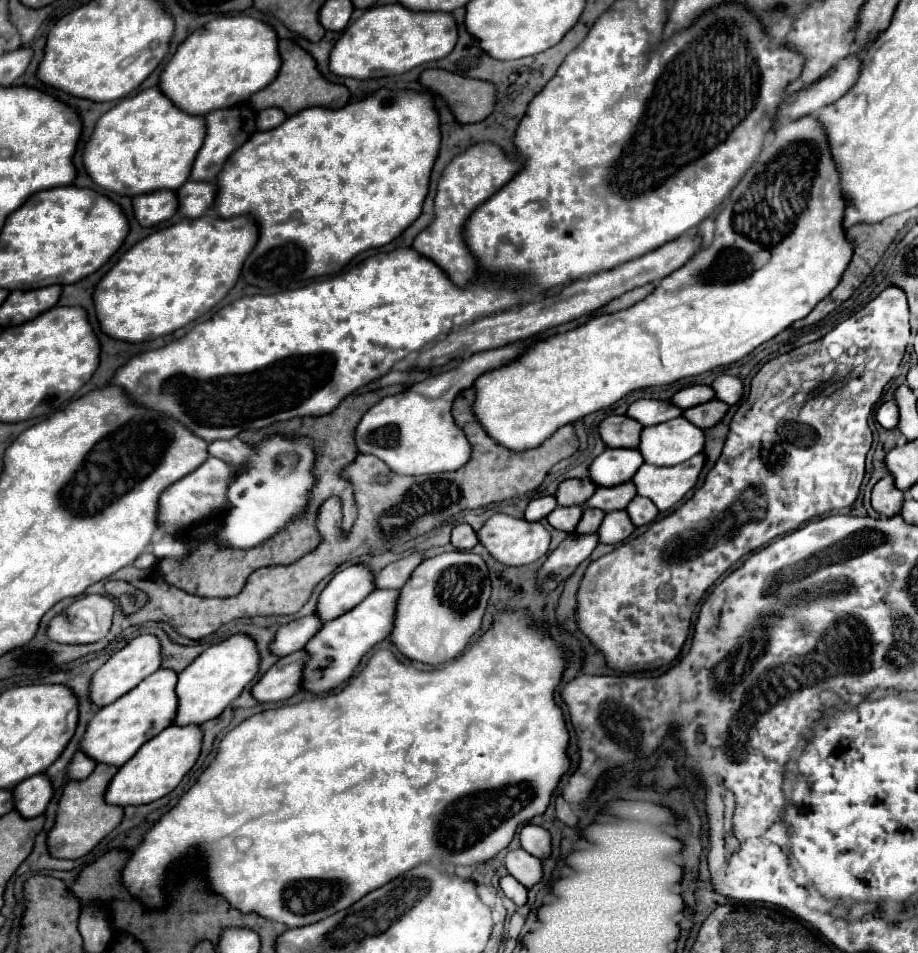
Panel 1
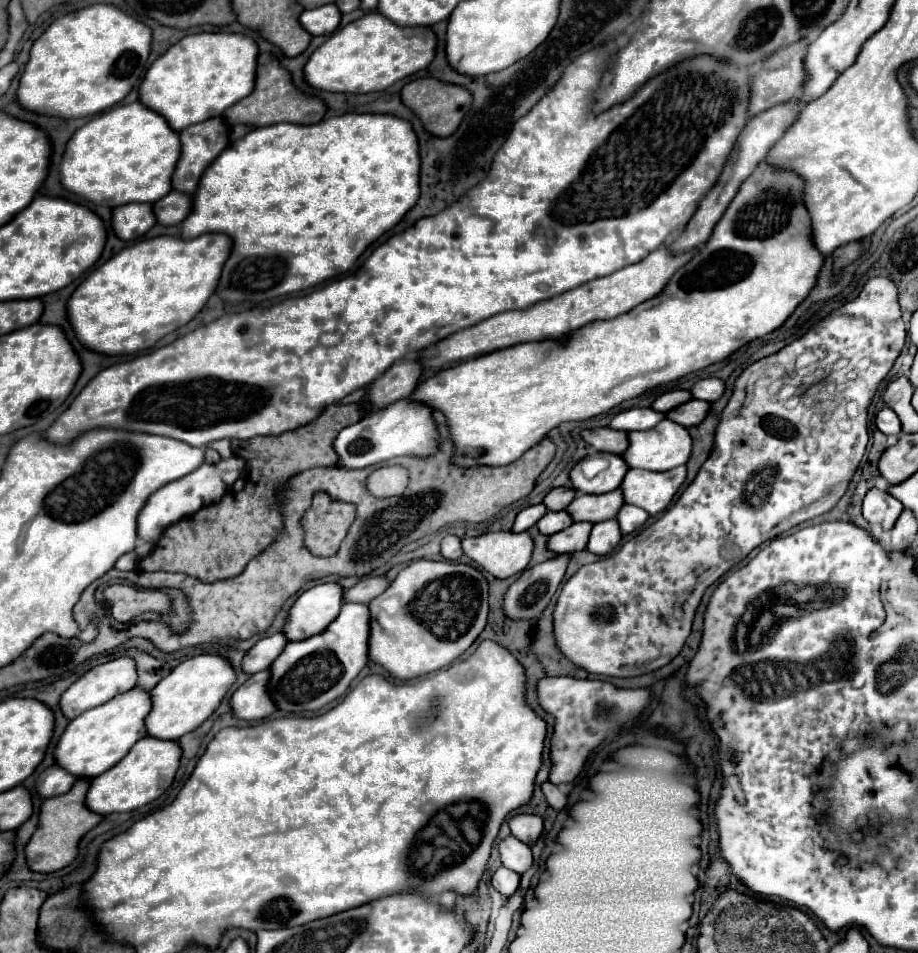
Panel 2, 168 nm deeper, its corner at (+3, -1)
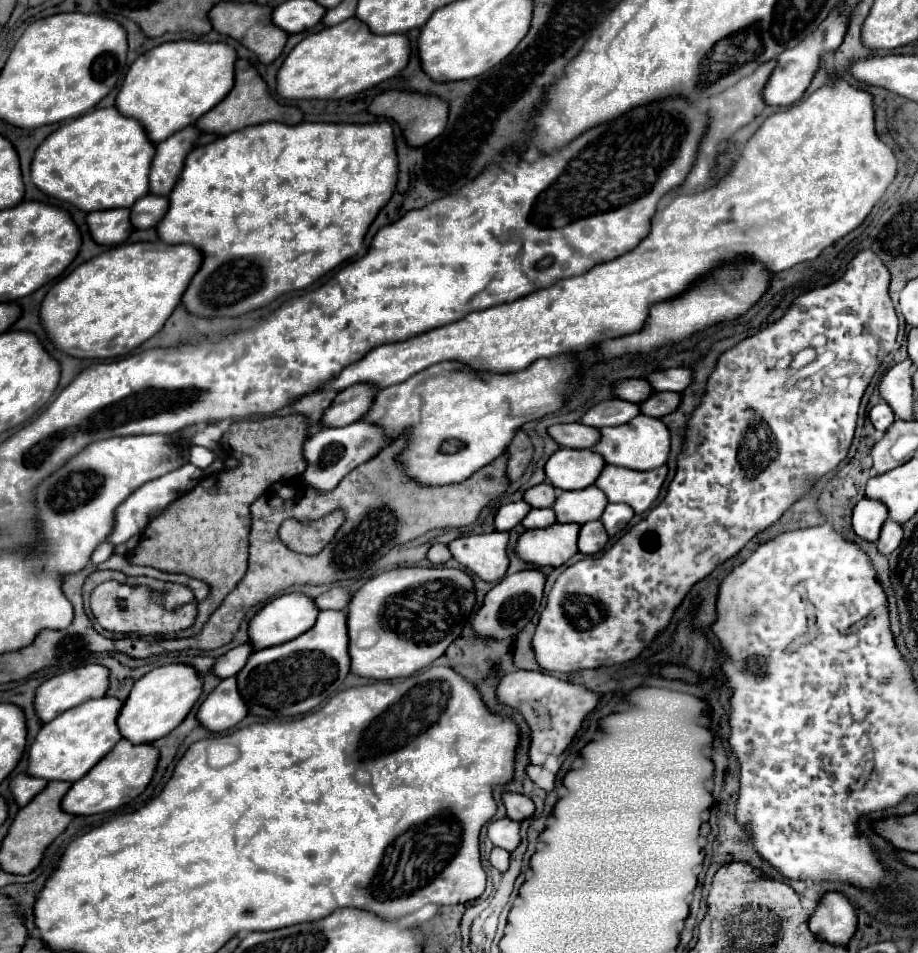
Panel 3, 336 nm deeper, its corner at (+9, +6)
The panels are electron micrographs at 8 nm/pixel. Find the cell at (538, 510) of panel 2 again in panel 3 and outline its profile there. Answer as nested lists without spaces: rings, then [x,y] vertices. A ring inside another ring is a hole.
[[[513,502],[513,504],[503,504],[497,514],[495,514],[495,528],[499,532],[509,532],[513,526],[517,526],[529,512],[531,508],[527,502]]]

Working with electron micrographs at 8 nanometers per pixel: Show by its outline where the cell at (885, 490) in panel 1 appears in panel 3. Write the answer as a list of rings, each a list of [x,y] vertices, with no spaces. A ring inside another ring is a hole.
[[[863,498],[853,510],[853,530],[867,542],[877,542],[883,522],[887,520],[887,508],[881,502]]]

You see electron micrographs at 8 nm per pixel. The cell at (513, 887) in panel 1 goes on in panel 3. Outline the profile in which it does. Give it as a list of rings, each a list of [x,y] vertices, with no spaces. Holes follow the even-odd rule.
[[[493,848],[493,850],[491,850],[491,864],[493,864],[497,870],[505,872],[507,866],[509,866],[509,852],[507,852],[507,850],[501,850],[501,848]]]

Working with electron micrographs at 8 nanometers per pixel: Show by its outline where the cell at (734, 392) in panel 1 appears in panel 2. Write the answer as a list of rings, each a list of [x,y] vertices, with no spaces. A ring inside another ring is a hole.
[[[711,377],[711,379],[701,379],[699,383],[695,383],[691,387],[691,393],[693,393],[693,399],[703,399],[703,401],[717,401],[723,397],[725,393],[725,383],[717,377]]]

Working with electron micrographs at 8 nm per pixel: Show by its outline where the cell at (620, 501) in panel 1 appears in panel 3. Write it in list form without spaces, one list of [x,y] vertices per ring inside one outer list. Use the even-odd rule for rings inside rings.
[[[587,486],[575,492],[559,492],[553,510],[557,522],[591,522],[599,520],[607,506],[607,496],[597,486]]]

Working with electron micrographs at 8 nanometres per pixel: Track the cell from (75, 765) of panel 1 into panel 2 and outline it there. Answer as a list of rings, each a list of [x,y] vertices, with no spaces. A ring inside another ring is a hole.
[[[53,765],[53,767],[45,769],[39,775],[39,779],[37,779],[37,793],[43,799],[55,797],[55,795],[63,795],[63,793],[67,793],[73,787],[75,781],[77,781],[75,775],[71,775],[69,771],[65,773],[65,769],[59,767],[59,765]]]

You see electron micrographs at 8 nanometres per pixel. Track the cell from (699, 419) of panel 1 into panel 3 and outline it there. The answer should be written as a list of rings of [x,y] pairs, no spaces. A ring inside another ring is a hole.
[[[653,392],[651,398],[647,398],[639,404],[639,408],[641,408],[641,414],[645,414],[645,416],[663,418],[665,414],[669,414],[677,408],[679,400],[681,400],[681,396],[675,392]]]

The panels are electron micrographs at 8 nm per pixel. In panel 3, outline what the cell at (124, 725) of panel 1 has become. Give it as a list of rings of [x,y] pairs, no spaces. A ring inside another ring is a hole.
[[[103,696],[99,700],[89,700],[81,706],[75,706],[59,714],[55,720],[43,724],[43,728],[27,750],[25,774],[33,778],[43,778],[47,782],[75,782],[83,778],[121,740],[121,734],[117,730],[117,714],[121,706],[123,702],[119,702],[117,698]]]

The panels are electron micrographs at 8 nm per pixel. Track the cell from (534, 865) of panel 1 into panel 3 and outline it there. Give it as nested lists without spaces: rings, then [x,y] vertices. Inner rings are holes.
[[[501,818],[489,822],[489,838],[495,846],[513,852],[519,846],[519,822],[511,822],[511,818]]]

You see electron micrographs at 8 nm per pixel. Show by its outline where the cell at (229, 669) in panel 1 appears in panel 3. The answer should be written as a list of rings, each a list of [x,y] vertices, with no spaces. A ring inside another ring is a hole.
[[[167,664],[147,672],[133,684],[127,700],[123,702],[123,708],[119,710],[117,726],[121,730],[121,736],[131,744],[151,744],[167,736],[173,728],[177,728],[183,722],[183,718],[197,702],[199,694],[201,694],[201,680],[195,668],[191,666]]]

